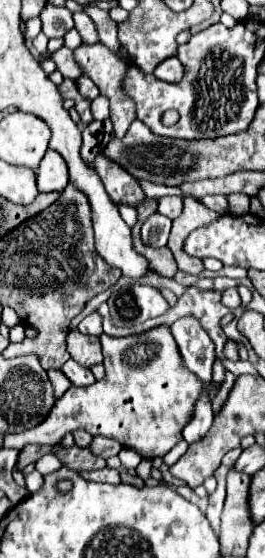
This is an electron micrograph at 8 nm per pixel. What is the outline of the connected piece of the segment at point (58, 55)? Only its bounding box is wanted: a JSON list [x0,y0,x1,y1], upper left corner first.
[51,47,83,79]

